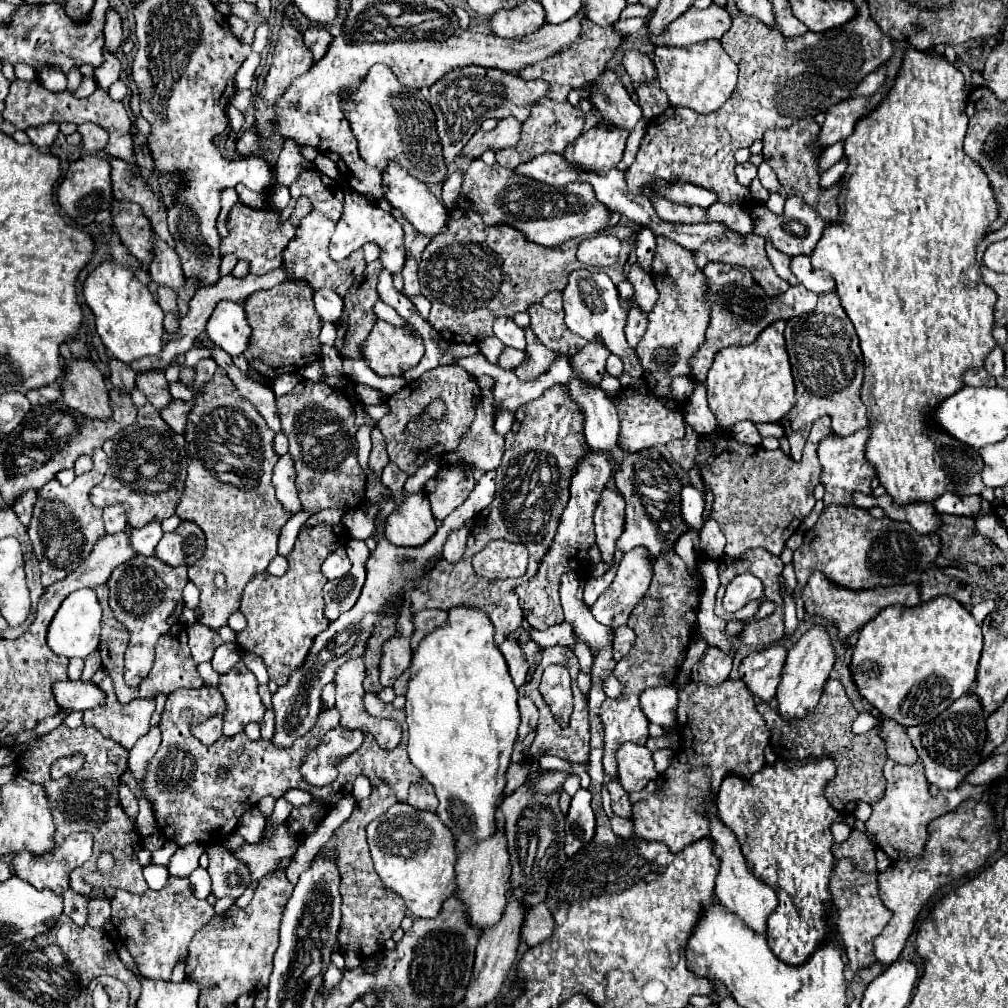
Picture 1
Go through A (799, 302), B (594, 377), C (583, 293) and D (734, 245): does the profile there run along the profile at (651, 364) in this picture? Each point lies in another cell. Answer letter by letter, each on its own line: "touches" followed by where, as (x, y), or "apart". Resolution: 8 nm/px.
A: touches (708, 320)
B: apart
C: touches (639, 361)
D: touches (694, 261)

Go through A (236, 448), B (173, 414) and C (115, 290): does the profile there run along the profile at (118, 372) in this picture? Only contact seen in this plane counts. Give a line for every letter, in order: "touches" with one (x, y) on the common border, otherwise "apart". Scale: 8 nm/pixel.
A: apart
B: apart
C: touches (119, 359)

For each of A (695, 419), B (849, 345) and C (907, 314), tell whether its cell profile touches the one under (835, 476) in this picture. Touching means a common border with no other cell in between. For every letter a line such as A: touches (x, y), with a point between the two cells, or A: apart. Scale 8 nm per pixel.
A: apart
B: touches (849, 435)
C: touches (865, 456)

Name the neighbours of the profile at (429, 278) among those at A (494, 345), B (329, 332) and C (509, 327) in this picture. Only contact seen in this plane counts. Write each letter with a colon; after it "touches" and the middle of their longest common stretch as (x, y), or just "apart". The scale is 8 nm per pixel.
A: touches (485, 338)
B: apart
C: touches (496, 319)

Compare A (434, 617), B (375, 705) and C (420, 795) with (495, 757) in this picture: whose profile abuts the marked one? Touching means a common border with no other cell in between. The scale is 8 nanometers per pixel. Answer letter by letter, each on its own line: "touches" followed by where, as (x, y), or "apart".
A: touches (430, 631)
B: touches (405, 715)
C: touches (434, 792)

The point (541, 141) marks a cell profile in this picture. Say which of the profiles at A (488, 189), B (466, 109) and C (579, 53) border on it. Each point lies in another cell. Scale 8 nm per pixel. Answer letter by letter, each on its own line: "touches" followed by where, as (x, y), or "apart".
A: touches (505, 167)
B: touches (532, 108)
C: touches (555, 101)

